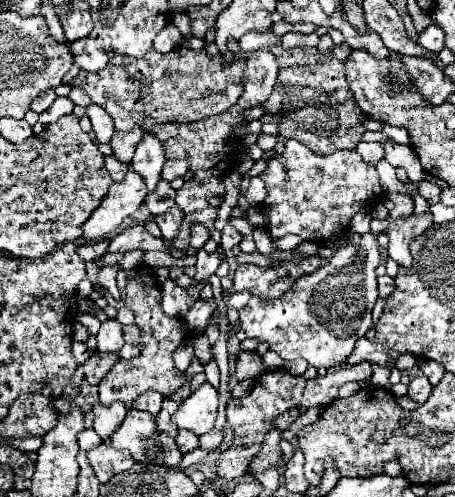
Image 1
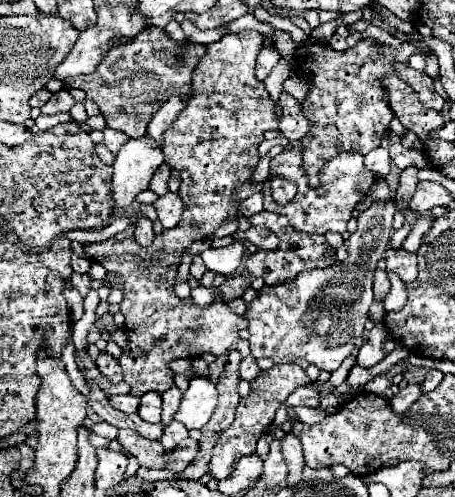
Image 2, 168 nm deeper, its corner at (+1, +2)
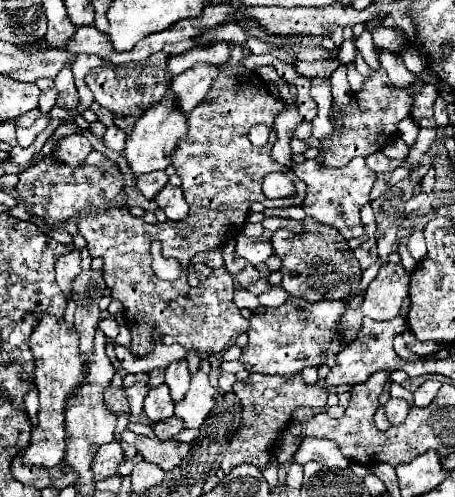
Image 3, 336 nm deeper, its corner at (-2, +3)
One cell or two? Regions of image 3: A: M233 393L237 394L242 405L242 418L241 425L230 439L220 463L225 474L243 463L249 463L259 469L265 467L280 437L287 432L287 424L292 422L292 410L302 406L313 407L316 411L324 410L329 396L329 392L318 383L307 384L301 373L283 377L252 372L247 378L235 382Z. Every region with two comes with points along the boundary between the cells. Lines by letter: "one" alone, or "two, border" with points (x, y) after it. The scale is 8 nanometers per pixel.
A: one

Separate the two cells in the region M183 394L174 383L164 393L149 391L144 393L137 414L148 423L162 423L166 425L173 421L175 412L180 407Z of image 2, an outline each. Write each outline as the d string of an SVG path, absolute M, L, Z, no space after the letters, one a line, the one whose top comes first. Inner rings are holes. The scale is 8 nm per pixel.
M175 383L172 387L169 387L168 391L161 393L161 398L163 401L163 404L161 404L161 423L163 425L173 421L174 414L178 410L178 407L180 407L180 402L182 402L182 397L183 394Z
M149 391L144 393L137 414L148 423L161 423L161 414L163 404L161 393Z

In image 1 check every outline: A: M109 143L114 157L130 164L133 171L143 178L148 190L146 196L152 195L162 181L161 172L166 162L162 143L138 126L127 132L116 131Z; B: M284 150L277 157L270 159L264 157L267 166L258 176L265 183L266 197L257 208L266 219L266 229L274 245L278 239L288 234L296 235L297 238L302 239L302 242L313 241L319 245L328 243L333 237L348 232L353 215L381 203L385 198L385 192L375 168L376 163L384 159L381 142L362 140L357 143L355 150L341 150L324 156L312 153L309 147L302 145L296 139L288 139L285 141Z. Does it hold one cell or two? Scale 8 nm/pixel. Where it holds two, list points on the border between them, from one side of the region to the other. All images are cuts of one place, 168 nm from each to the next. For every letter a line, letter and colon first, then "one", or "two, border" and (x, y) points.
A: two, border (145, 131), (133, 151), (130, 163)
B: two, border (353, 150), (364, 159), (374, 166)

